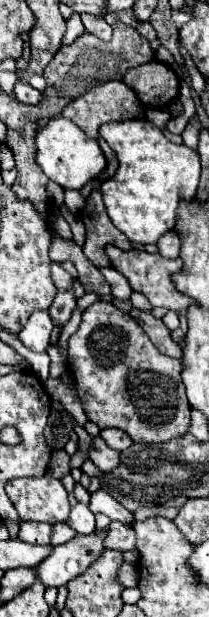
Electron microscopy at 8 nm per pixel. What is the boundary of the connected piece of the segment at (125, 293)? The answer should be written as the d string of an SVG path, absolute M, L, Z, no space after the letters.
M112 267L100 268L101 273L111 286L112 295L120 300L127 300L132 294L132 289L126 278Z

